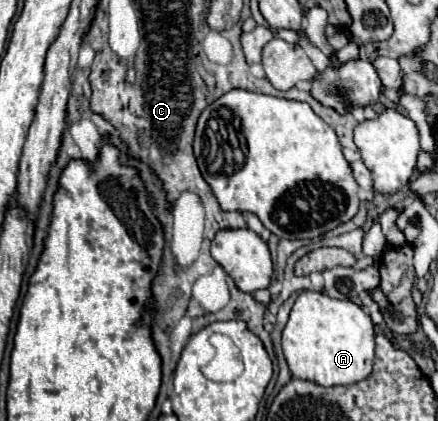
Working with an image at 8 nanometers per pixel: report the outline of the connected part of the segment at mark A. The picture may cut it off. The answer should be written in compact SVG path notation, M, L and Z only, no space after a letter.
M301 291L283 329L281 345L291 375L323 387L363 381L373 369L375 331L371 317L359 305L331 299L325 293Z

